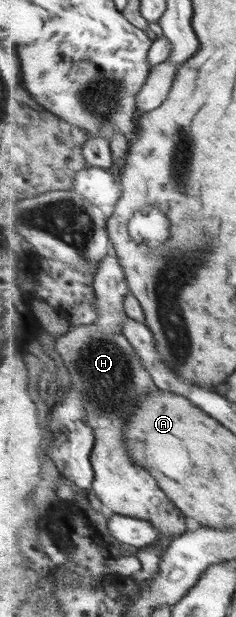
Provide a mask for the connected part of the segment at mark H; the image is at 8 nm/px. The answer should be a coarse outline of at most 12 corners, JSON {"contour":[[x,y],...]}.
{"contour":[[73,328],[55,344],[95,430],[94,490],[109,514],[147,519],[140,588],[187,515],[130,457],[127,426],[150,370],[124,333]]}

